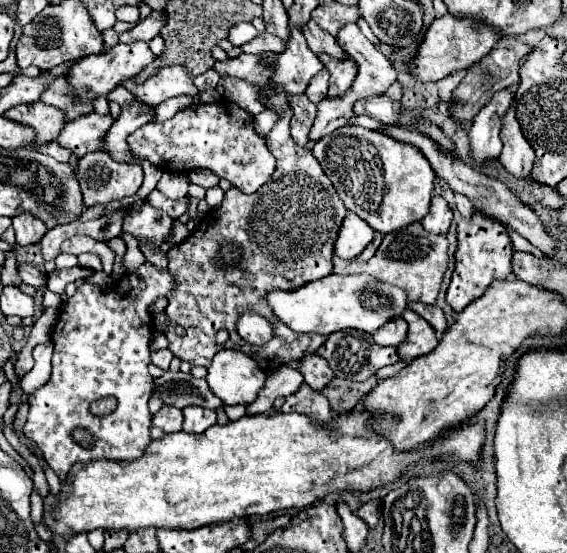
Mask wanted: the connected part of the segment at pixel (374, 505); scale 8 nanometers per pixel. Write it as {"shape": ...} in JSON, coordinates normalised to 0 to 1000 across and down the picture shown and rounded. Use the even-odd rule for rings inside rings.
{"shape":[[[653,904],[653,908],[646,908],[646,911],[638,911],[635,915],[635,922],[631,922],[631,933],[653,951],[653,955],[660,955],[663,948],[667,948],[667,933],[670,933],[670,911],[663,908],[663,904]]]}

